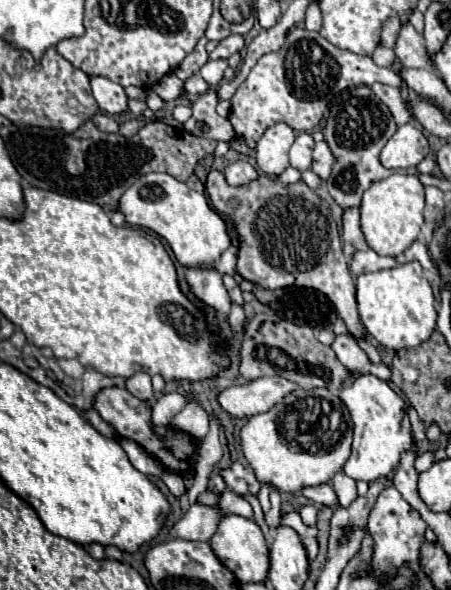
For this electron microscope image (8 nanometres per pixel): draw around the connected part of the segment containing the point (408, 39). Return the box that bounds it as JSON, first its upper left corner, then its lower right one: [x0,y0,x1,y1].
[394,22,428,68]

